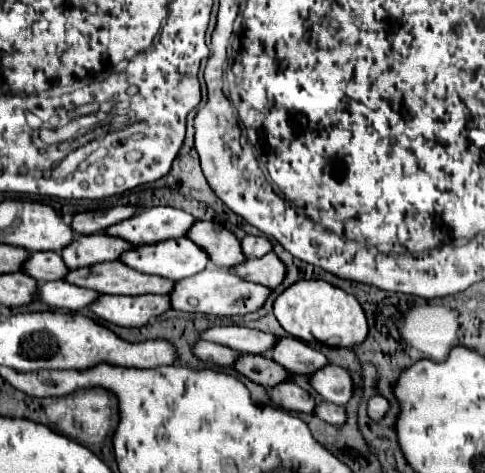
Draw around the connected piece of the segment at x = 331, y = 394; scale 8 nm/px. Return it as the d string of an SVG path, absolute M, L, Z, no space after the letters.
M327 364L327 368L319 368L319 372L309 376L309 384L323 400L339 404L339 406L347 404L353 390L349 372L333 364Z

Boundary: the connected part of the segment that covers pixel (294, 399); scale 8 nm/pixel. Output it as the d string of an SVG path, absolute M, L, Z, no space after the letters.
M283 382L283 384L277 384L275 388L267 388L267 394L273 404L277 404L285 410L311 414L313 406L315 406L315 400L303 388L295 386L293 382Z

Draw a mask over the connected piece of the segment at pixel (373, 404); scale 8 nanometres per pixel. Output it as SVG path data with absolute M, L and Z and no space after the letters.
M373 396L373 398L369 398L369 402L367 402L367 414L369 414L371 420L383 418L383 414L387 412L387 408L389 408L389 404L387 404L387 400L381 398L381 396Z

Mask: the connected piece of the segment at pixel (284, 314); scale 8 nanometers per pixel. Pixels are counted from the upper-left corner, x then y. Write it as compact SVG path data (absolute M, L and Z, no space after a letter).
M299 280L291 284L275 298L273 314L291 336L303 342L317 340L327 346L351 348L355 344L361 344L367 336L365 312L355 300L355 296L345 294L341 288L325 280Z

